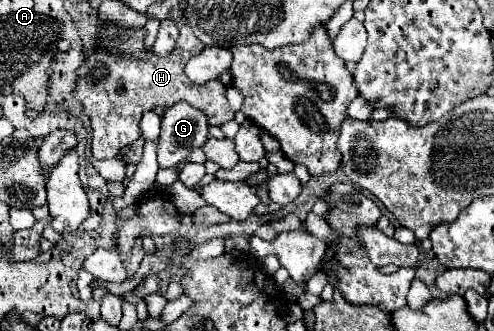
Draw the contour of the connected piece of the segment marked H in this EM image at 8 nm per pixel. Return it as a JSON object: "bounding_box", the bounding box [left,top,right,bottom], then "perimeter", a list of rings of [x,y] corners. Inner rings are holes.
{"bounding_box":[75,25,235,159],"perimeter":[[[99,25],[99,51],[93,53],[79,69],[79,81],[75,99],[85,105],[85,113],[91,119],[91,151],[95,159],[111,159],[119,155],[119,149],[131,145],[141,135],[141,113],[157,107],[169,107],[177,101],[187,101],[191,107],[197,107],[207,113],[211,125],[221,125],[233,119],[235,111],[229,107],[225,97],[225,85],[221,81],[209,81],[205,85],[195,85],[185,75],[185,63],[197,55],[205,45],[193,35],[189,25],[181,27],[177,47],[167,57],[155,57],[147,53],[131,53],[127,57],[127,37],[137,37],[137,29],[119,29],[117,25]],[[125,87],[123,95],[119,89]]]}

